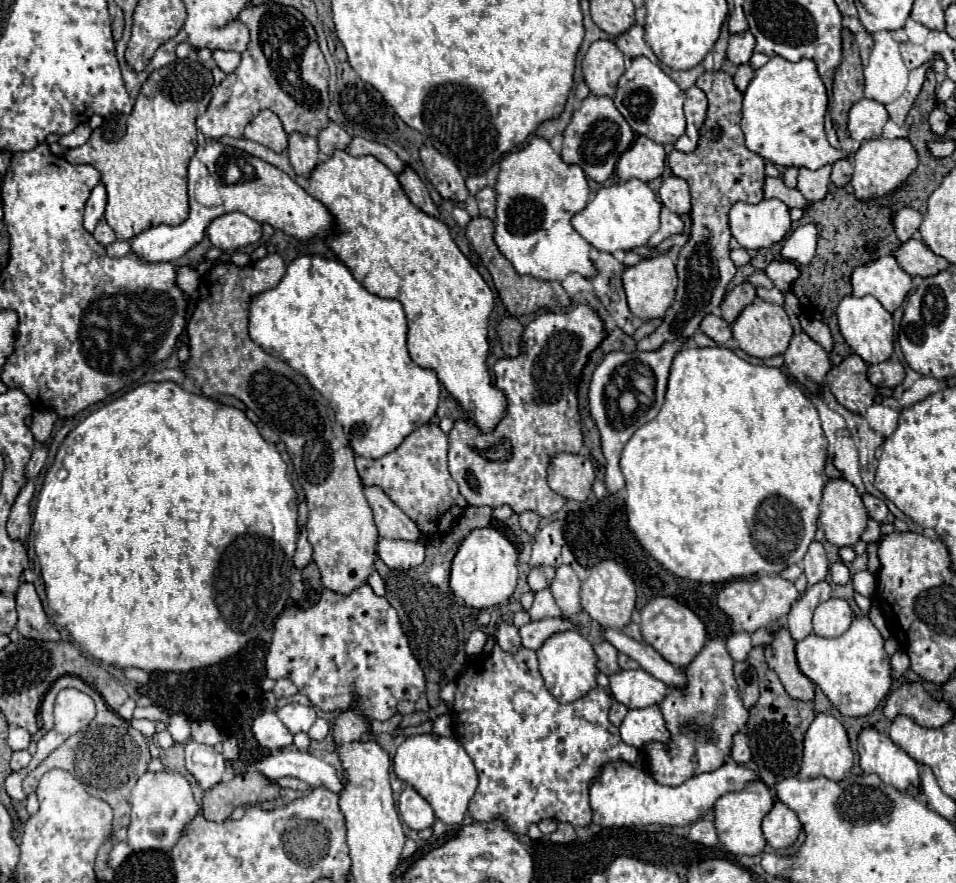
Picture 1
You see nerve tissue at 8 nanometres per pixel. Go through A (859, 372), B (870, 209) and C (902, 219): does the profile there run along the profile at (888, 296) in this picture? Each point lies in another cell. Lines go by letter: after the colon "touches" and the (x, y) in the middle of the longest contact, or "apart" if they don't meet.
A: apart
B: touches (862, 265)
C: apart

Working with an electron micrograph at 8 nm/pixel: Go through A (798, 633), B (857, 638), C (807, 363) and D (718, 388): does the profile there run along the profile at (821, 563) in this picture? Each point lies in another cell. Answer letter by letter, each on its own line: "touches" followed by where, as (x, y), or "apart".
A: touches (817, 582)
B: apart
C: apart
D: touches (806, 553)

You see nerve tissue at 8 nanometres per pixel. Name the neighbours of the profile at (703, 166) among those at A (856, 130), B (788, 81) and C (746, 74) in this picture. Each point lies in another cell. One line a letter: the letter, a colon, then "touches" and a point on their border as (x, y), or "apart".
A: apart
B: touches (744, 135)
C: touches (735, 85)

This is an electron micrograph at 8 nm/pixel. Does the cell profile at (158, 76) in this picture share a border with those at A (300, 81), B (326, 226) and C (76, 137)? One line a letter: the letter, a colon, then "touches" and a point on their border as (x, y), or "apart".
A: touches (206, 107)
B: touches (188, 203)
C: touches (80, 145)

